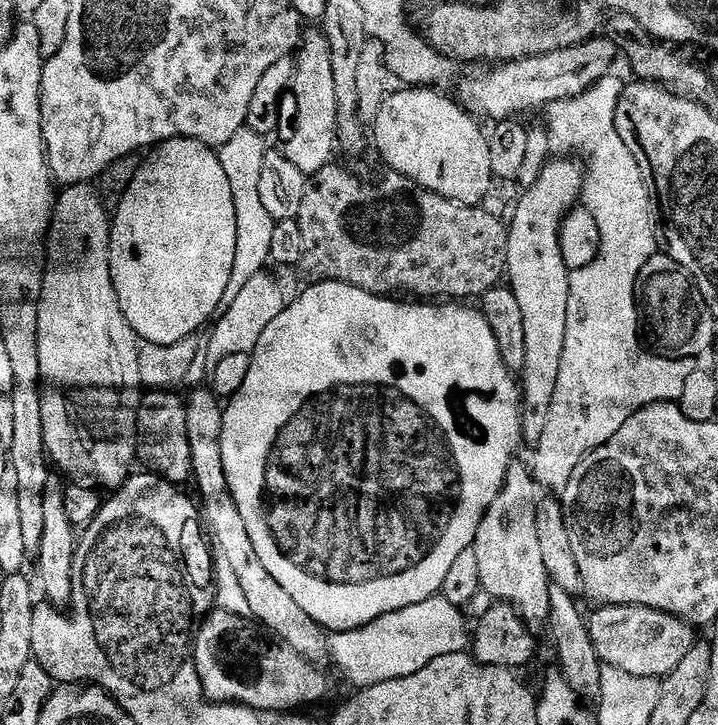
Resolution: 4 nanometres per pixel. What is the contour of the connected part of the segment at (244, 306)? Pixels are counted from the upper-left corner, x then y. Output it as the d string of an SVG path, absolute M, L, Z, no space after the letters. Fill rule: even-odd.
M263 272L250 278L249 284L238 294L237 301L230 306L230 310L223 312L215 321L215 328L206 340L202 364L205 364L205 373L212 375L218 363L229 354L250 354L262 338L262 333L274 322L274 318L286 307L284 292L281 286L269 275Z

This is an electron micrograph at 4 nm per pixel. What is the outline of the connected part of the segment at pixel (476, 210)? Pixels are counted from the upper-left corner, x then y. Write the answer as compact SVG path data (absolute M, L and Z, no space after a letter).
M333 162L325 166L322 170L318 170L317 172L311 173L308 176L308 185L306 186L306 192L302 196L302 210L300 211L300 215L298 217L298 221L300 223L300 228L302 232L302 246L304 247L304 253L301 256L301 260L299 262L299 267L301 269L304 268L304 272L309 277L307 278L312 282L319 282L321 280L337 280L338 282L342 282L343 284L349 284L350 286L354 286L355 288L361 288L362 290L366 290L367 292L373 292L376 296L386 296L391 297L393 294L400 294L396 292L413 292L413 297L416 298L451 298L456 302L468 302L468 300L473 296L473 298L479 298L481 296L485 296L487 292L491 288L497 287L505 279L506 269L508 267L508 230L505 224L505 221L500 221L498 217L495 216L492 212L487 212L486 209L480 208L484 206L469 206L466 204L461 204L454 200L447 200L445 196L439 196L437 192L429 192L427 188L422 188L420 185L414 183L411 178L408 176L402 176L399 174L388 174L388 177L384 180L384 196L379 192L378 189L375 188L372 184L367 184L364 180L359 180L358 177L355 176L352 172L347 172L344 168L339 168L339 163Z

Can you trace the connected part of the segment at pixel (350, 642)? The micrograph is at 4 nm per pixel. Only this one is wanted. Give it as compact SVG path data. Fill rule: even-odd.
M437 594L426 602L379 616L364 628L331 633L328 637L330 660L340 667L341 674L356 690L418 674L418 670L430 666L434 658L463 652L469 647L470 628L464 625L464 616L460 612L463 611L457 605Z

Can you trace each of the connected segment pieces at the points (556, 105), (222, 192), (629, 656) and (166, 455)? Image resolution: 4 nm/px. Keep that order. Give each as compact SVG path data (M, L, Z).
M616 74L604 76L590 90L565 100L555 100L547 105L548 128L546 139L549 149L556 154L572 154L575 148L581 148L592 161L586 164L584 190L582 193L583 207L594 214L598 222L600 249L590 262L590 266L577 268L570 278L570 302L566 310L566 346L562 350L562 370L558 370L558 390L554 390L554 398L550 402L550 415L546 421L546 430L542 430L542 438L536 445L530 461L532 477L541 489L552 494L563 493L566 482L570 482L570 474L586 458L589 452L598 446L610 442L618 430L638 410L648 408L652 404L678 402L682 398L682 390L686 386L690 374L698 366L695 359L671 360L669 356L658 356L642 343L642 325L636 294L638 274L642 274L642 266L657 255L656 242L657 221L654 219L652 195L648 193L648 181L643 170L638 166L636 156L630 154L630 146L618 138L618 130L614 122L614 114L618 110L618 102L624 94L625 81L619 80Z
M166 140L155 149L148 161L141 163L136 169L136 177L124 189L119 197L120 205L111 217L112 237L110 238L110 274L114 278L114 290L118 294L118 302L122 306L122 314L126 314L126 322L136 331L143 343L158 346L174 346L174 342L182 342L182 338L197 335L200 327L211 321L220 312L222 294L226 294L226 286L230 283L230 274L234 270L234 250L236 249L236 215L234 214L234 198L230 194L230 182L226 178L226 170L222 170L219 155L207 144L199 140Z
M614 604L597 609L586 620L588 637L592 639L596 657L613 664L618 670L626 670L626 674L653 678L668 676L698 642L698 636L692 633L695 632L693 625L662 610L637 604Z
M148 390L140 397L140 408L136 412L136 439L138 441L138 456L145 460L147 467L157 476L163 476L171 484L184 486L193 479L192 451L188 437L188 410L185 397L175 396L172 390Z

